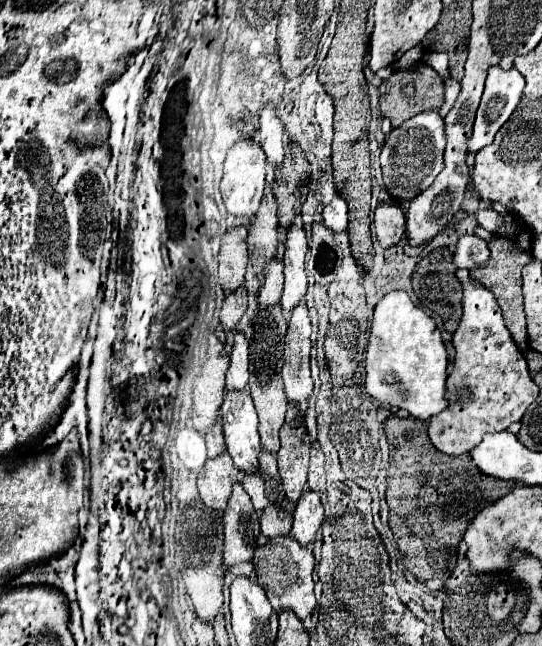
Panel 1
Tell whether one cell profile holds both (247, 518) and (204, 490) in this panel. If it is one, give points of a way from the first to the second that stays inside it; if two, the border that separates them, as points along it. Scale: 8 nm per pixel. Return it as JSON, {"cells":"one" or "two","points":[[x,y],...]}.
{"cells":"two","points":[[222,512],[227,508],[227,503],[230,494],[232,493],[233,483],[236,483],[238,480],[240,480]]}

